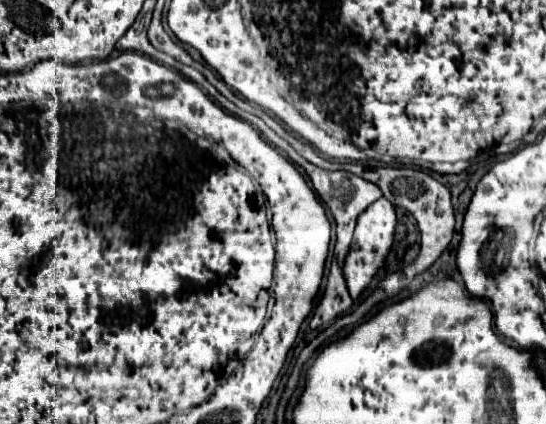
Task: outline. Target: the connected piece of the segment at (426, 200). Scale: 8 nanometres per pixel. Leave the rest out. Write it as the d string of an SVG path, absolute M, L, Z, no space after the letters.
M391 166L365 168L365 178L369 182L375 182L383 190L383 196L393 206L401 206L401 208L409 210L419 224L419 232L421 232L419 254L409 266L403 268L403 274L405 274L403 286L407 286L417 274L425 272L439 258L439 254L449 246L449 242L453 238L455 216L453 216L453 206L451 206L451 194L441 182L437 182L429 174L425 174L421 170L413 170L413 168L391 168Z

